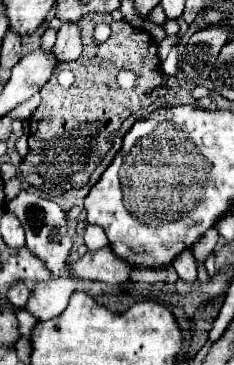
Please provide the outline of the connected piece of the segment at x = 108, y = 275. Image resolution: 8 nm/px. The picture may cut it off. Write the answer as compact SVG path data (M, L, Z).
M103 248L95 254L87 252L83 258L79 258L79 262L69 266L69 274L73 278L99 280L107 284L125 282L129 278L129 272L131 272L131 266L125 268L125 262L121 262L121 258L113 258L113 252L109 248Z

